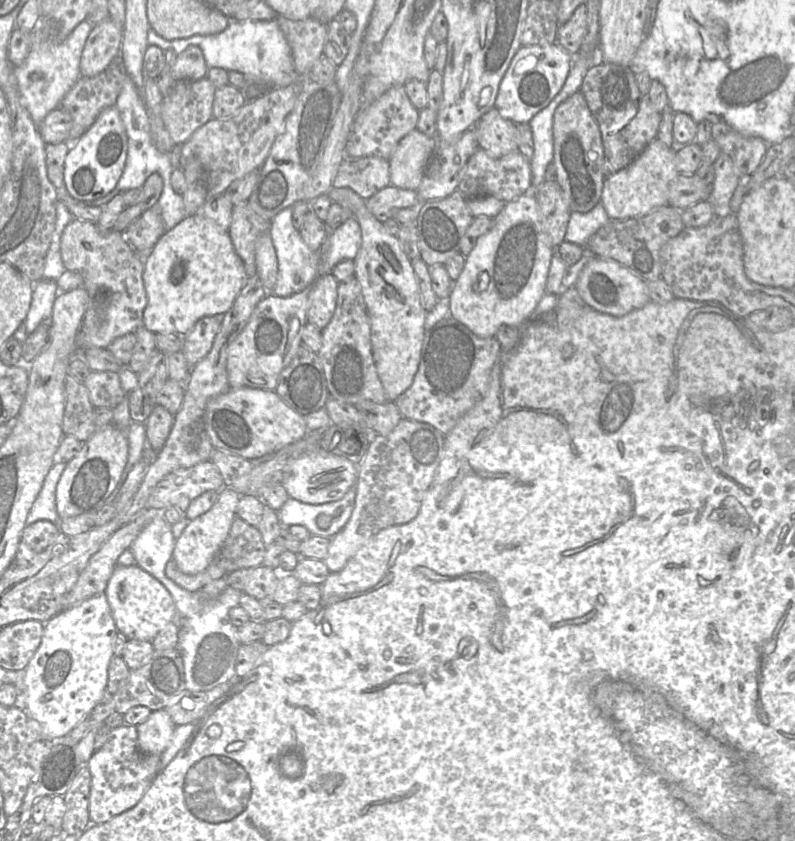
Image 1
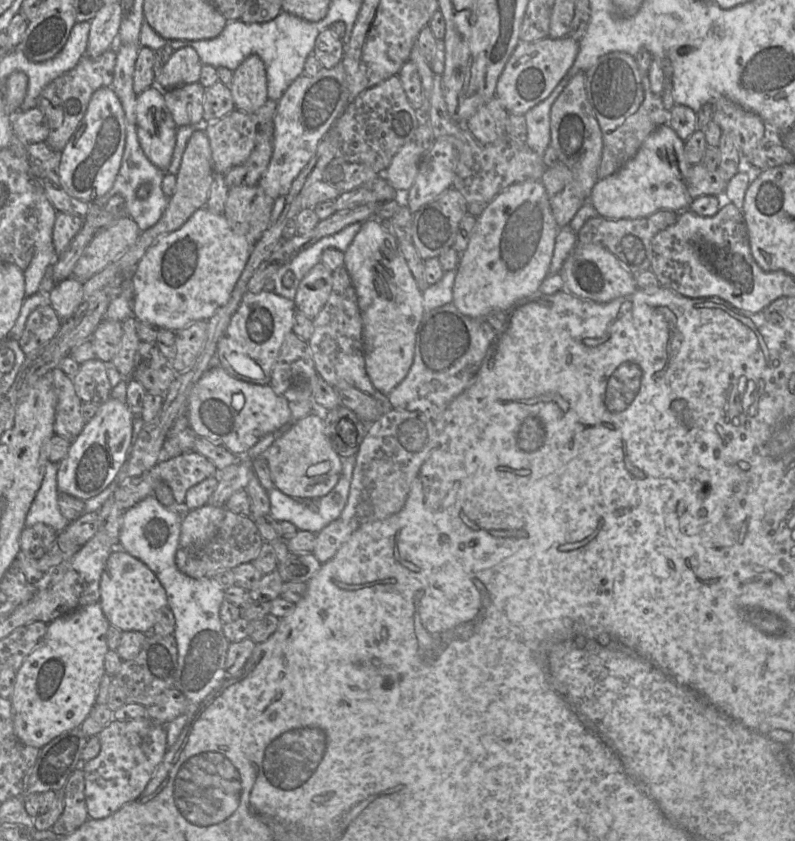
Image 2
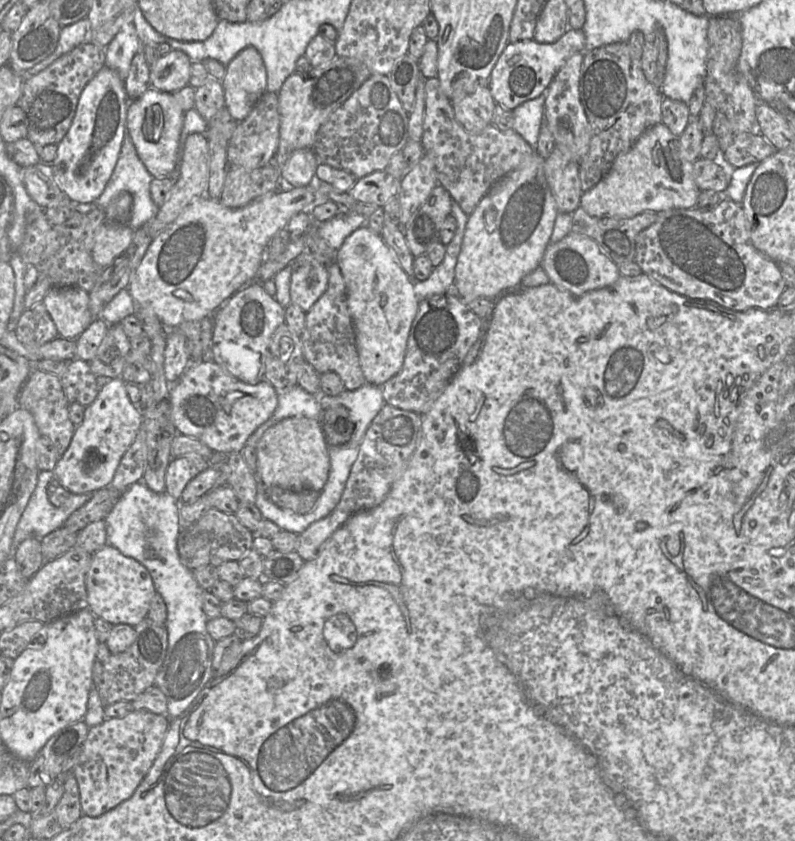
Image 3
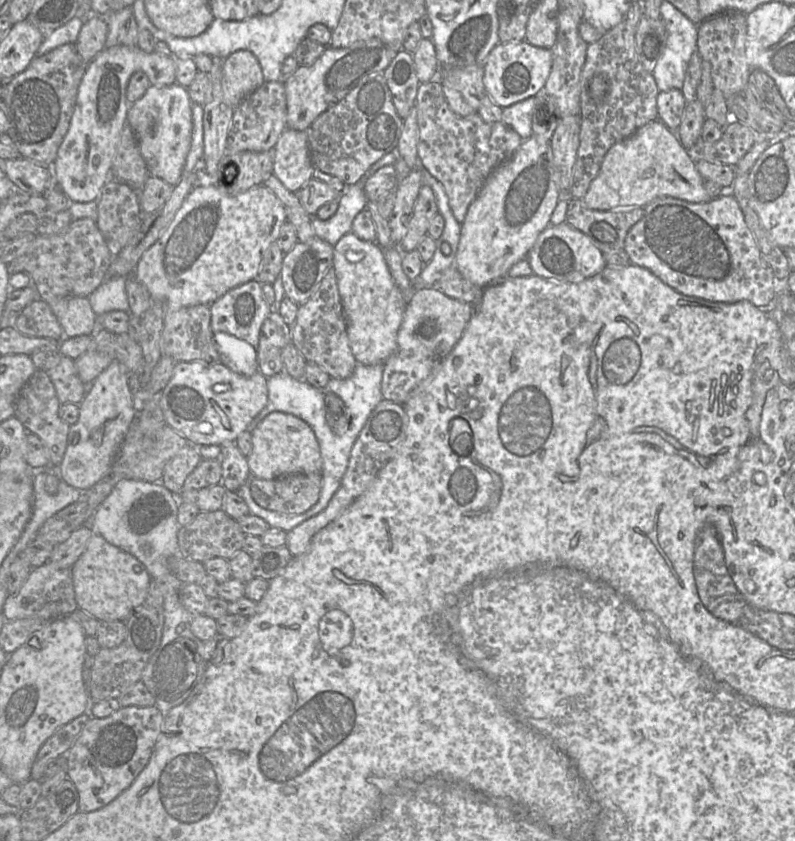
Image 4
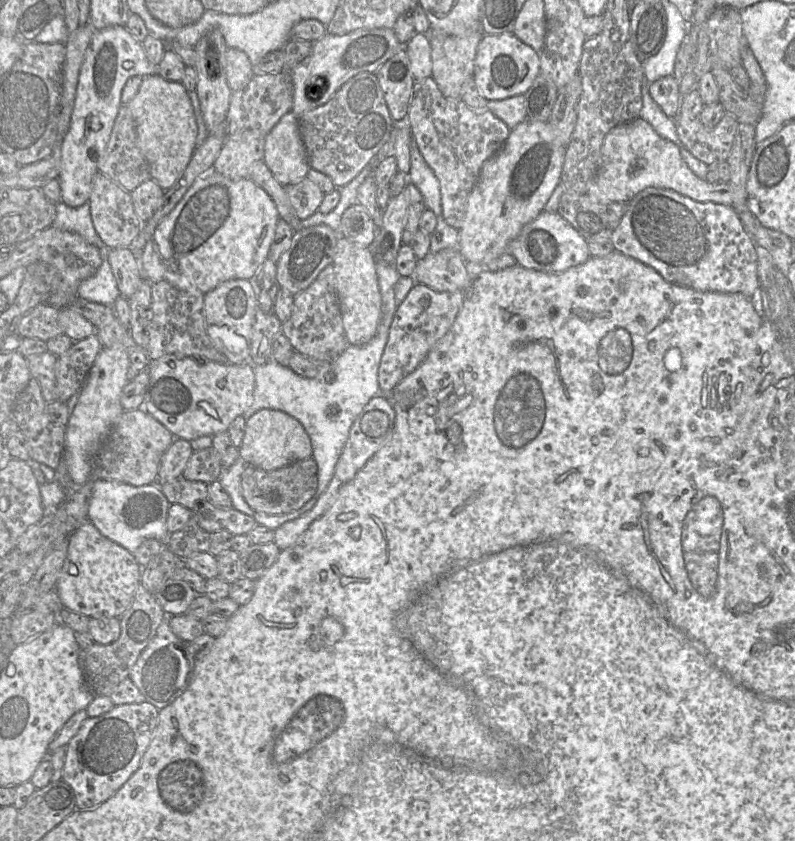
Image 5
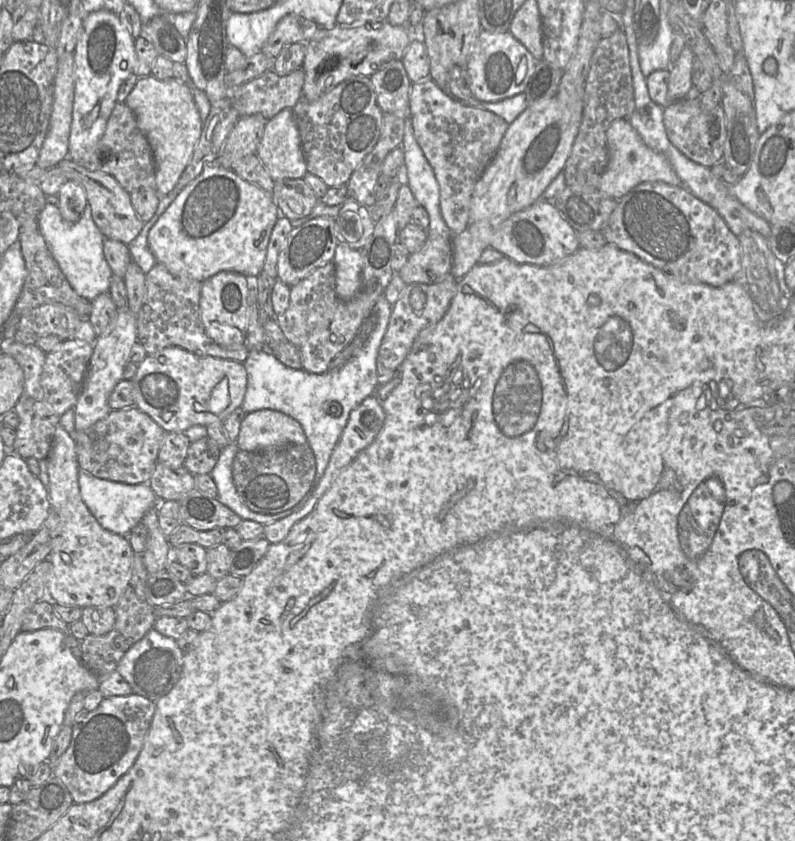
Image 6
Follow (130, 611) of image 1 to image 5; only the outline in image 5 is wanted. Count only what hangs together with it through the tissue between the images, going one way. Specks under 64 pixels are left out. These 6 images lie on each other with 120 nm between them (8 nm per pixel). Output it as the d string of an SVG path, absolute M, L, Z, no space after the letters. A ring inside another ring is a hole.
M91 521L83 523L68 539L67 556L55 589L63 607L91 617L118 617L131 605L141 583L142 567L134 555L103 536Z

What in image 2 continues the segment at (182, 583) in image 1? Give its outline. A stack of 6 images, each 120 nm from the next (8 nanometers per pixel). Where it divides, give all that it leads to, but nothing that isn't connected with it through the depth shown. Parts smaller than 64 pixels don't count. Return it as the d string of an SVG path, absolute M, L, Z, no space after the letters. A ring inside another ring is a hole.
M226 509L215 535L202 546L183 548L178 547L175 563L179 571L195 578L212 579L216 574L227 569L233 569L244 563L251 563L259 554L264 539L258 531L252 517L238 515Z

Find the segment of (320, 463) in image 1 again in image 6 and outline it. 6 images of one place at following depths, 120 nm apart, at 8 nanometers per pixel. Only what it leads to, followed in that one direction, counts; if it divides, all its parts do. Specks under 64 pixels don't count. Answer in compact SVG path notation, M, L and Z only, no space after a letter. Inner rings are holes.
M270 409L247 413L236 439L239 450L249 452L306 443L304 431L295 419Z

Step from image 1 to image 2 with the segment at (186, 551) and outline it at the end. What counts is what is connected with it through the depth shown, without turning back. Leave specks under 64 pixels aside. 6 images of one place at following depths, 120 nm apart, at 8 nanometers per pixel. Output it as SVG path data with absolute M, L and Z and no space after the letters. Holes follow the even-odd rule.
M206 504L190 511L182 520L180 547L202 546L211 540L224 518L225 510L225 506Z

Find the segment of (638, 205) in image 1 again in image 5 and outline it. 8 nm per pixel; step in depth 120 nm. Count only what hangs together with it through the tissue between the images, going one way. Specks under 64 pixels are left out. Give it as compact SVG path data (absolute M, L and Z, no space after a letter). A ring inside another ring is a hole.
M637 118L608 132L601 149L601 163L587 195L597 202L629 202L648 187L667 188L698 202L731 206L729 183L711 184L695 175L681 156L678 146L661 137L644 119Z

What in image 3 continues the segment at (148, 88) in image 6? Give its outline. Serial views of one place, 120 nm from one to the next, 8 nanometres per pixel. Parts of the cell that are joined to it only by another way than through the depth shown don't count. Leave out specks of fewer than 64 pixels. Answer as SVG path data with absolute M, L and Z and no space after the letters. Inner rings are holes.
M150 88L144 94L130 101L126 118L126 131L137 154L154 179L171 178L176 165L180 136L185 112L174 93Z

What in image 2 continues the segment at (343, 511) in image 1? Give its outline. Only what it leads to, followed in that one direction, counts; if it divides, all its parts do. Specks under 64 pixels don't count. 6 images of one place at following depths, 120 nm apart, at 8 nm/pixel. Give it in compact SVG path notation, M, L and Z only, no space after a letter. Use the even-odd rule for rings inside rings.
M356 455L340 458L340 460L342 462L342 472L337 484L327 495L316 499L316 502L311 505L304 505L296 499L283 494L277 488L267 491L271 517L277 522L287 521L292 523L298 530L309 531L314 534L317 534L329 523L336 520L348 501L353 471L356 465Z

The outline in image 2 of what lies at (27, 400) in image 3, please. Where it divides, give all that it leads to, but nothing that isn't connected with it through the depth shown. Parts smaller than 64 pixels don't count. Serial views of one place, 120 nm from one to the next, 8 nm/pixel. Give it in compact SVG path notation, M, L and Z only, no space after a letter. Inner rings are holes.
M59 368L50 371L57 397L54 433L73 442L85 426L81 415L81 399L77 396L72 380Z

